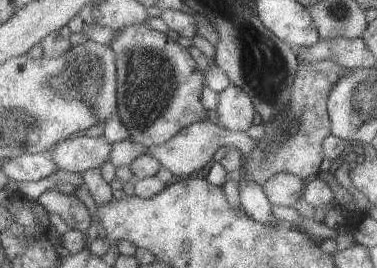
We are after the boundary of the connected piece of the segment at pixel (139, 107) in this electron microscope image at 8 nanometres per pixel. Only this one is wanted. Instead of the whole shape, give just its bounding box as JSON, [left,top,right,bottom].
[111,22,208,148]

